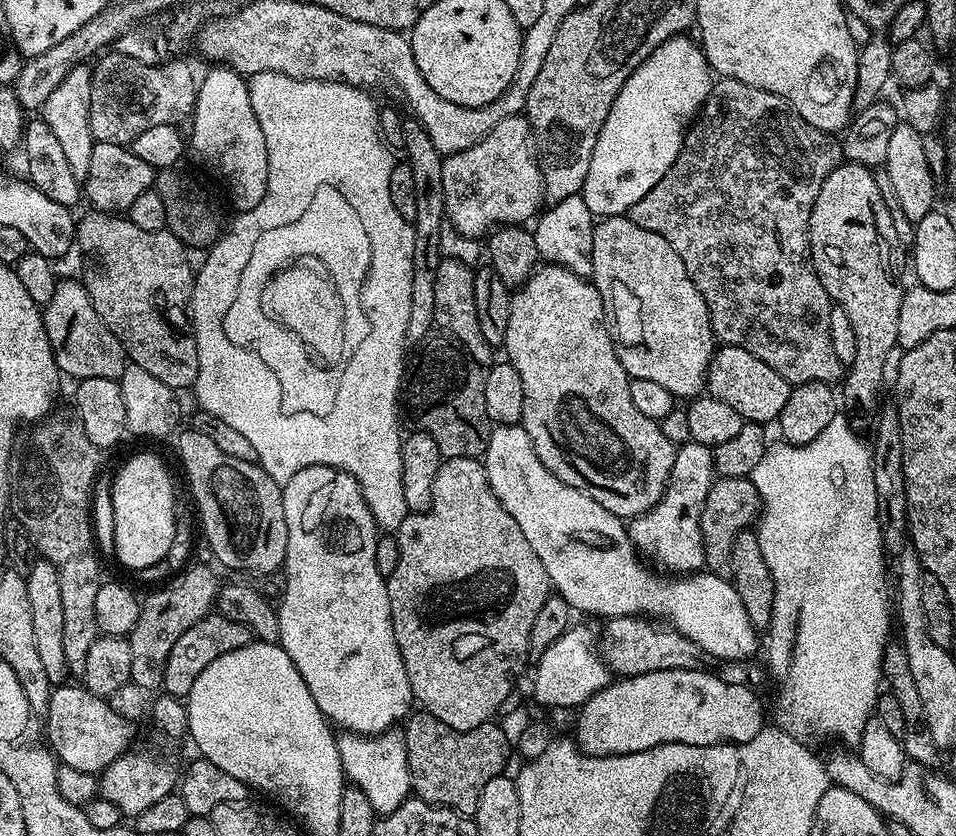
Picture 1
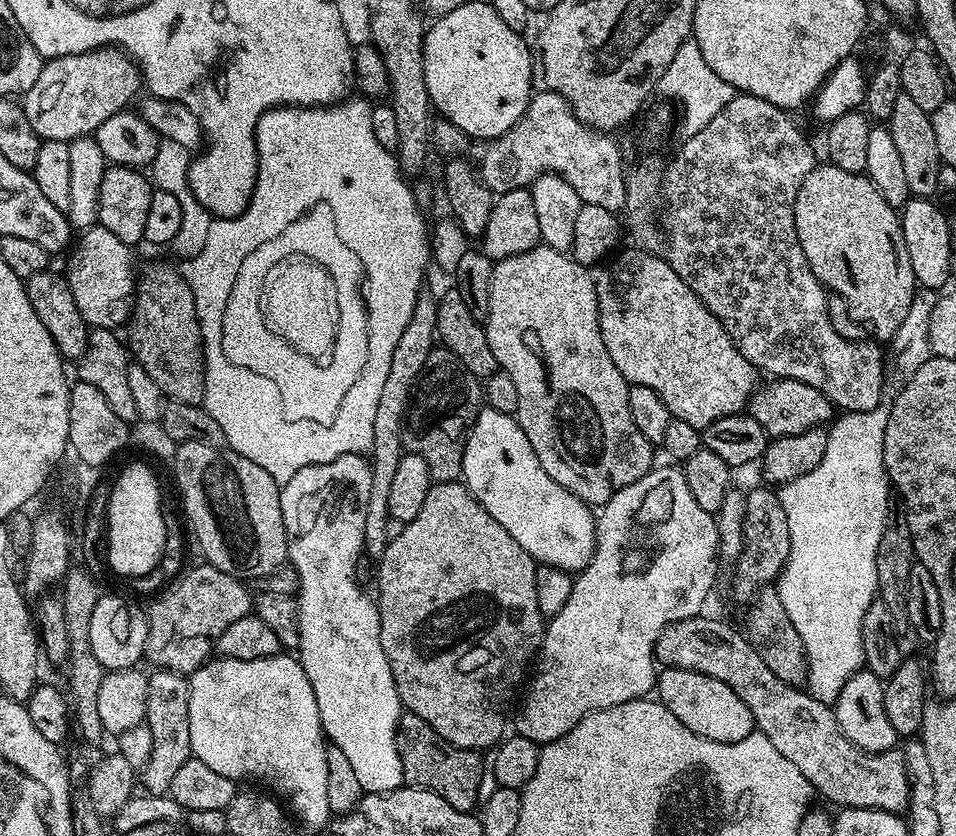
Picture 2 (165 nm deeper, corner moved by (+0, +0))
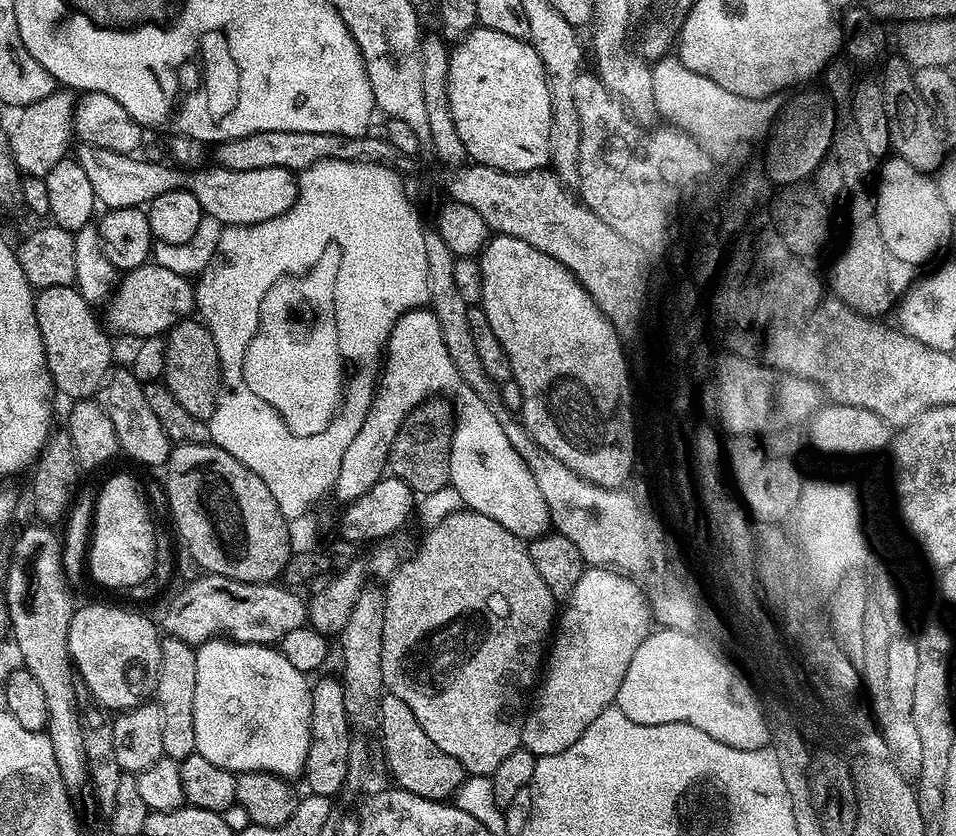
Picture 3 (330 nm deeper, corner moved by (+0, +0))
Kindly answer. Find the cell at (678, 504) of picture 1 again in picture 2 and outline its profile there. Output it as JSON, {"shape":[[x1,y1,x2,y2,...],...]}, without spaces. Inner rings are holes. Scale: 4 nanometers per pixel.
{"shape":[[653,467,638,482,618,490,614,498,610,498,604,504,599,505,596,516,596,548,592,552,590,562,580,572,575,573,570,598,558,614,547,621,544,629,544,643,538,653,538,659,534,664,536,677,529,679,528,693,524,696,524,705,520,708,520,717,516,720,515,731,521,736,530,738,530,742,541,746,554,742,568,733,573,726,588,712,597,712,610,706,618,706,622,702,631,700,643,700,649,695,648,692,658,684,658,661,656,658,656,643,662,633,674,622,685,620,691,616,699,616,705,611,704,603,716,584,716,562,720,555,719,530,716,525,717,517,713,513,702,510,694,494,690,494,690,486,686,486,686,478,679,467,660,468]]}

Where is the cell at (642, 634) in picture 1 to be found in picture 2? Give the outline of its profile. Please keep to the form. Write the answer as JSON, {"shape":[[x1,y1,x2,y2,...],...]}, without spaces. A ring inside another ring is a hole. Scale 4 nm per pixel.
{"shape":[[709,614,691,616,685,620,674,622,658,638,656,643,656,658,664,668,681,668,682,670,694,670,698,674,706,674,710,678,718,678,746,702,746,706,752,715,752,723,755,731,766,734,770,743,782,753,782,755,794,762,798,770,812,784,817,793,820,792,840,808,881,808,884,812,904,814,908,811,908,799,910,788,908,771,904,761,904,753,899,747,891,748,885,752,864,752,842,730,836,721,835,711,822,701,814,699,807,690,782,682,781,678,773,673,762,662,757,650,748,641,748,637,738,627,731,628,724,620,715,620]]}

